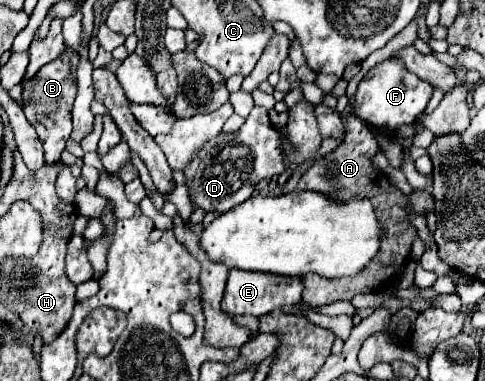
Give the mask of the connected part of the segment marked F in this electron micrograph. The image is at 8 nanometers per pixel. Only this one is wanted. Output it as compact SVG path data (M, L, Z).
M389 58L365 74L355 94L355 108L357 108L357 116L373 124L377 130L393 132L403 124L415 122L429 104L431 94L433 88L429 86L429 82L423 82L413 72L409 72L403 60Z

